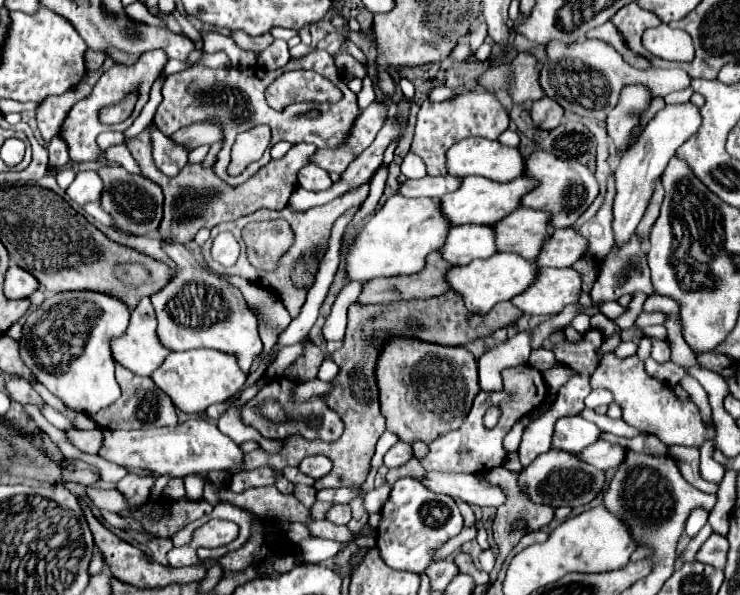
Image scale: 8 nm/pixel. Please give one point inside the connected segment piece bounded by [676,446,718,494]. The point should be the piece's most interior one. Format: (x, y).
(688, 457)

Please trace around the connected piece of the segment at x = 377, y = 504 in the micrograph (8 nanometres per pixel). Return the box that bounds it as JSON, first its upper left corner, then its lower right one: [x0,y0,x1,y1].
[364,484,390,514]

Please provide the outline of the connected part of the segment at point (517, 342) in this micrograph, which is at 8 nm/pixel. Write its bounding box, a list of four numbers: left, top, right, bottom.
[478,328,532,390]

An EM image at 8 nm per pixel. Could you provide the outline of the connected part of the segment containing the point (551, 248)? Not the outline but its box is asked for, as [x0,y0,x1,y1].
[538,228,588,268]

